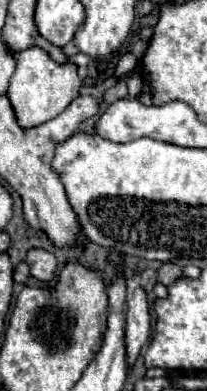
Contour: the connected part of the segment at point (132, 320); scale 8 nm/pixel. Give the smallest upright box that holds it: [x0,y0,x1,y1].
[125,287,151,367]

